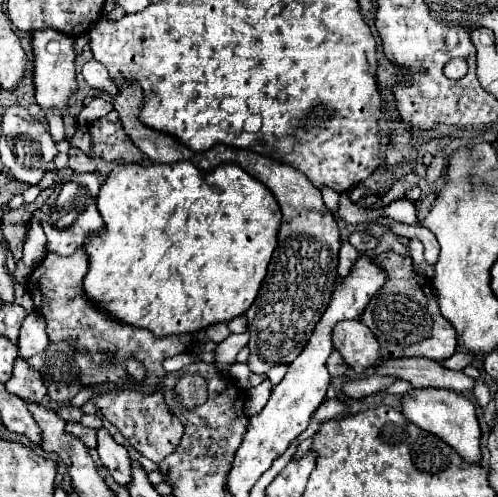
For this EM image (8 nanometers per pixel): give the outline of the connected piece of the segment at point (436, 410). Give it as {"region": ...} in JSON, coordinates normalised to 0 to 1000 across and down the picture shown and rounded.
{"region":[[[829,781],[809,797],[809,833],[845,865],[857,865],[898,889],[942,934],[966,930],[966,861],[954,837],[950,809],[906,785],[837,785]]]}

